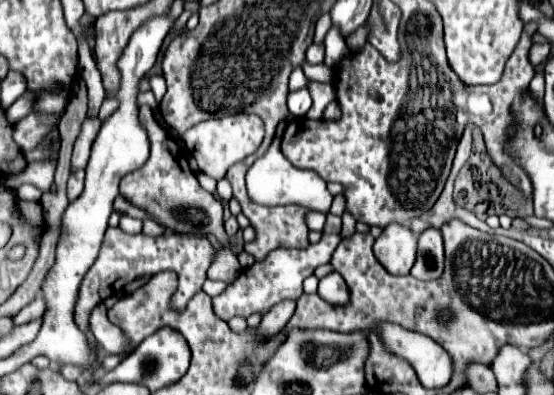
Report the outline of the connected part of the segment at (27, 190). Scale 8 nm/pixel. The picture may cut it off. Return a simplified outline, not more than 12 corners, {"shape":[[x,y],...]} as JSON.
{"shape":[[32,184],[20,186],[18,198],[28,202],[40,200],[42,192]]}

